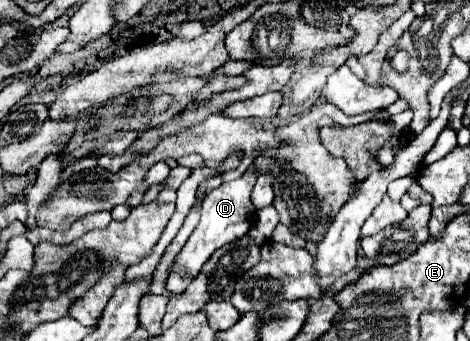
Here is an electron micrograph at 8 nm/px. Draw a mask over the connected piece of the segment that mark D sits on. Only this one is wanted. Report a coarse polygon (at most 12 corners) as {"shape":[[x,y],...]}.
{"shape":[[256,174],[210,190],[166,292],[182,292],[206,260],[254,220]]}

